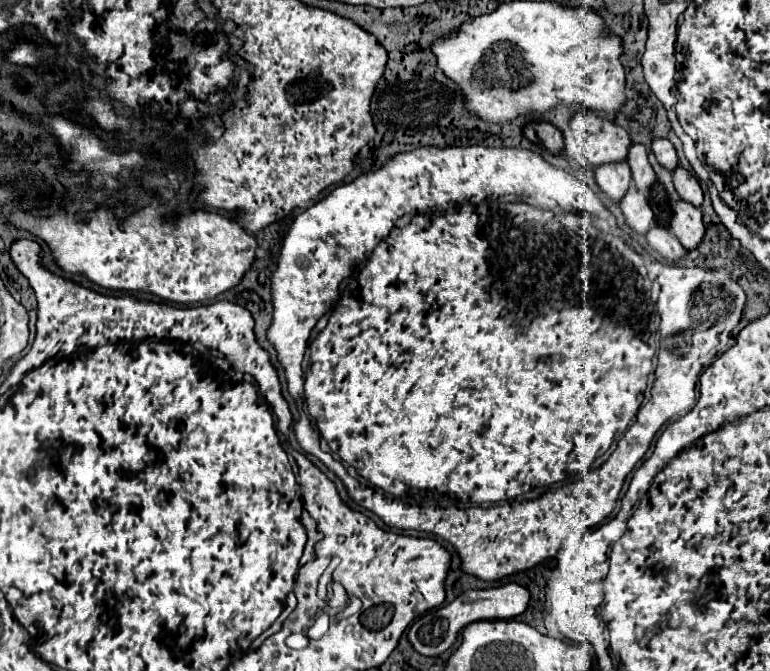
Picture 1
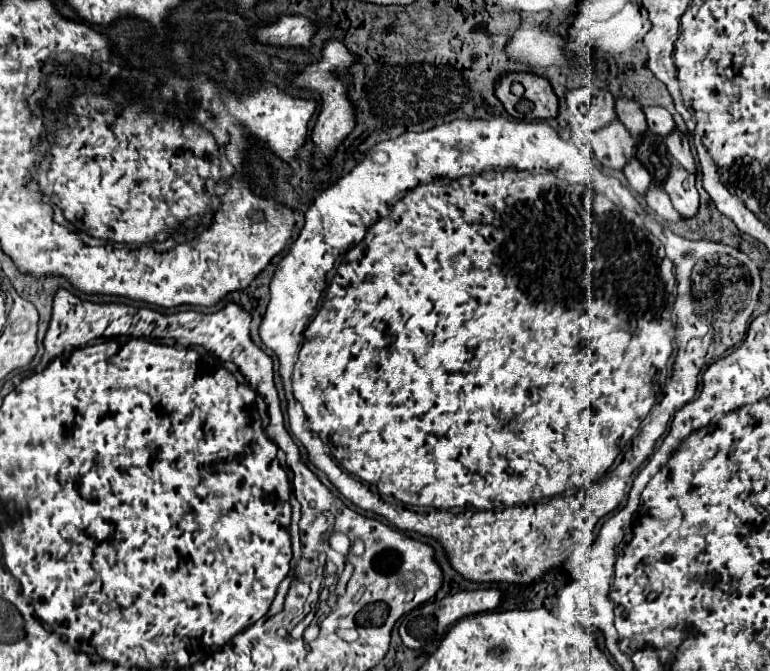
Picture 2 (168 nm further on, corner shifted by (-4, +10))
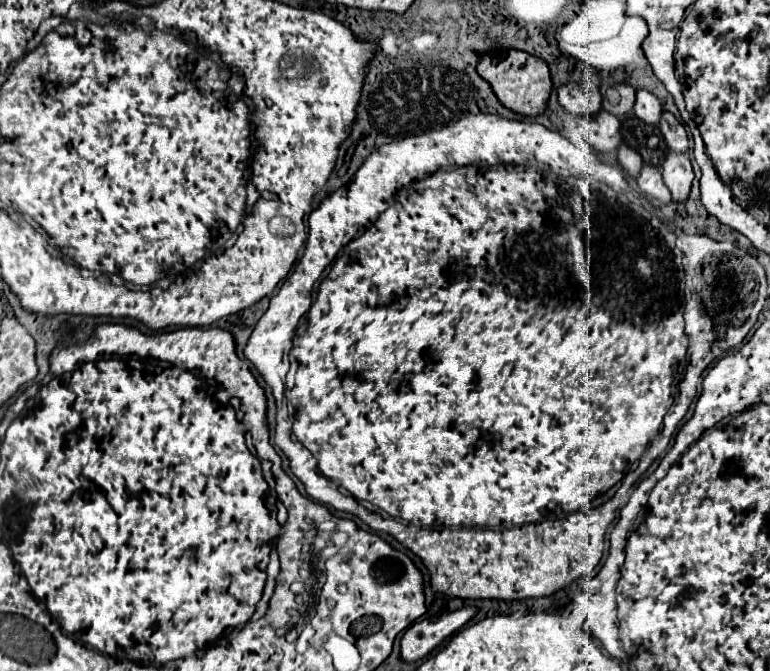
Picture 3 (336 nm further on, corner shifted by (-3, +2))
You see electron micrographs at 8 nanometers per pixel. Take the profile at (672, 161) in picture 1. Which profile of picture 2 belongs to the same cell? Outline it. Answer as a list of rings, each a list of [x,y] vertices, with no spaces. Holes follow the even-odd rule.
[[[648,106],[648,108],[644,108],[644,114],[646,114],[648,128],[652,132],[660,134],[660,136],[668,136],[676,128],[672,116],[664,108],[660,108],[660,106]]]

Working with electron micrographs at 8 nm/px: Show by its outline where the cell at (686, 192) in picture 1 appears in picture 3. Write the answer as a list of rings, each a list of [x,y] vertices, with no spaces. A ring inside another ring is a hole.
[[[663,110],[661,120],[659,120],[659,128],[669,144],[671,150],[675,152],[687,152],[687,132],[685,126],[667,110]]]

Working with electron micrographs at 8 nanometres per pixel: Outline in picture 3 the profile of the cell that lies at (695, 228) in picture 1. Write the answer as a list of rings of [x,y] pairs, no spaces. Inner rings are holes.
[[[669,150],[663,162],[663,180],[673,194],[673,200],[685,202],[689,198],[693,182],[693,168],[689,162],[689,154],[675,154]]]

